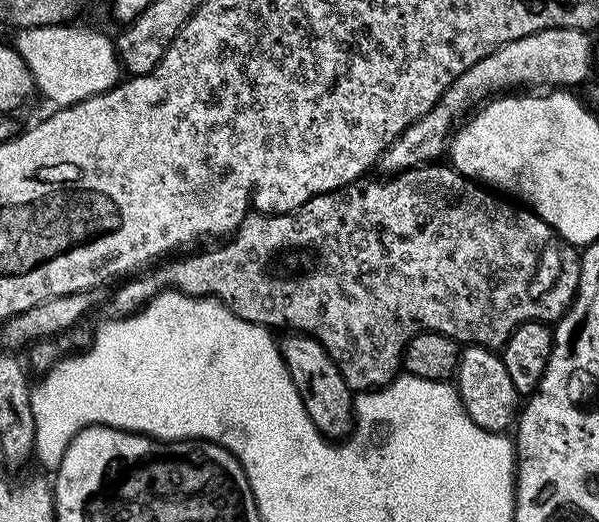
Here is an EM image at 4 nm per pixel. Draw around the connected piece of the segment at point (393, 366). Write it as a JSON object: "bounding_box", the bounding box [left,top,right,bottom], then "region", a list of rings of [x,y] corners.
{"bounding_box":[105,164,580,392],"region":[[[424,164],[414,166],[412,170],[401,170],[394,176],[388,177],[391,178],[388,182],[367,182],[368,180],[350,182],[347,186],[313,196],[308,202],[301,204],[301,208],[290,210],[287,214],[249,213],[239,229],[230,235],[227,240],[229,242],[225,246],[217,250],[193,254],[177,262],[166,261],[169,263],[165,266],[160,265],[155,268],[160,270],[152,269],[118,285],[121,287],[109,294],[106,299],[105,307],[107,306],[108,315],[127,318],[130,314],[136,314],[138,310],[142,310],[160,292],[169,289],[178,290],[180,294],[188,294],[191,298],[214,298],[228,306],[238,318],[246,322],[268,328],[287,326],[283,328],[315,338],[325,348],[325,352],[329,352],[333,364],[337,364],[341,376],[345,376],[345,384],[349,384],[353,392],[370,392],[390,387],[391,383],[396,381],[398,374],[395,373],[400,373],[403,350],[407,347],[408,340],[418,334],[443,334],[460,344],[483,346],[491,351],[498,351],[521,324],[558,322],[566,314],[567,307],[575,299],[575,293],[579,287],[580,251],[568,244],[552,226],[545,224],[545,220],[538,218],[534,210],[530,208],[522,210],[521,207],[506,202],[511,200],[484,188],[478,181],[457,173],[449,164],[439,165]]]}

